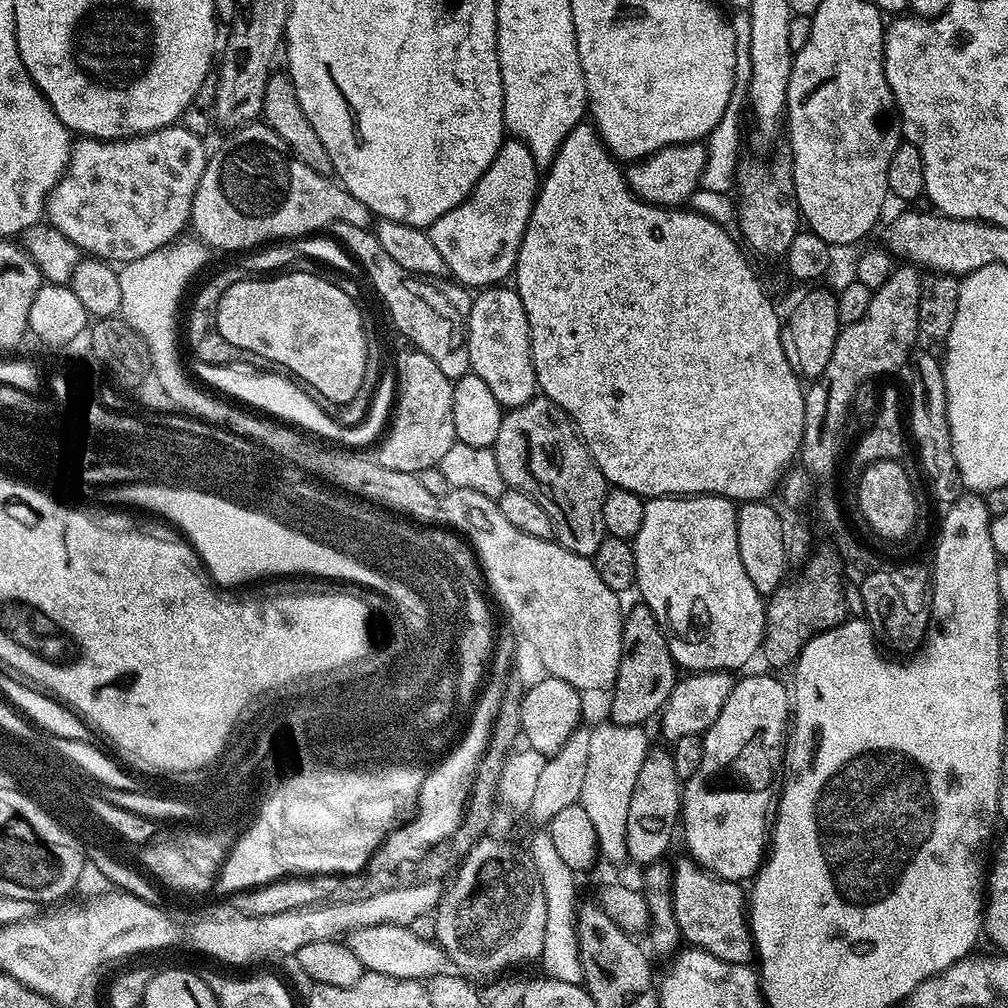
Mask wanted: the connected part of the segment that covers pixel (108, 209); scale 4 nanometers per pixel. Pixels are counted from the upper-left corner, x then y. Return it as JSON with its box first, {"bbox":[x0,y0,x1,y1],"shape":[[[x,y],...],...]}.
{"bbox":[46,126,209,262],"shape":[[[182,126],[159,128],[153,132],[148,132],[144,136],[133,136],[126,140],[77,139],[72,145],[72,157],[68,160],[68,169],[64,171],[63,178],[56,183],[54,190],[48,196],[46,205],[47,223],[52,224],[58,230],[62,230],[62,234],[66,234],[66,238],[70,238],[70,242],[74,242],[74,246],[78,246],[81,253],[105,262],[137,260],[154,250],[166,247],[167,244],[173,243],[183,233],[180,232],[183,228],[187,229],[189,227],[192,219],[194,194],[198,190],[198,182],[202,178],[204,167],[208,164],[209,153],[204,152],[204,143],[205,141],[201,137],[190,134],[190,130],[186,130]]]}

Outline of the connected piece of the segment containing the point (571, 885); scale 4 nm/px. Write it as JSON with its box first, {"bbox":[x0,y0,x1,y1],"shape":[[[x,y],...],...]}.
{"bbox":[528,831,583,984],"shape":[[[540,831],[540,834],[533,838],[528,852],[542,882],[543,893],[546,894],[546,931],[540,964],[544,966],[547,977],[571,984],[580,984],[583,981],[583,972],[580,955],[577,954],[576,913],[578,903],[576,904],[575,898],[577,875],[560,857],[547,831]]]}

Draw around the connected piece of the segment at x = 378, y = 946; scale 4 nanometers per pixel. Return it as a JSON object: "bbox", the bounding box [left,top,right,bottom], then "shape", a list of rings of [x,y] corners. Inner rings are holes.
{"bbox":[346,924,450,981],"shape":[[[379,924],[355,928],[347,933],[346,943],[357,955],[358,961],[370,972],[390,974],[399,980],[427,981],[433,976],[441,975],[444,967],[449,967],[450,959],[439,944],[418,938],[411,927],[402,924]]]}

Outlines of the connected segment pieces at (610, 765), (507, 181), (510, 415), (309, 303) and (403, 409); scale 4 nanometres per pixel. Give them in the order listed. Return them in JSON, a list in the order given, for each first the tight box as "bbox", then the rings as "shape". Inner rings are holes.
[{"bbox":[578,722,650,868],"shape":[[[606,722],[591,731],[590,758],[587,759],[586,779],[582,782],[582,794],[578,803],[594,824],[601,859],[614,868],[627,865],[629,861],[625,840],[630,799],[650,747],[644,730],[641,725],[620,726]]]},{"bbox":[426,139,541,290],"shape":[[[505,139],[494,162],[490,162],[486,174],[482,174],[471,194],[426,229],[430,242],[434,242],[438,254],[442,254],[442,262],[446,262],[451,279],[483,290],[507,281],[504,279],[515,273],[518,250],[541,183],[534,154],[530,154],[522,141]]]},{"bbox":[491,394,610,556],"shape":[[[540,394],[522,406],[507,409],[502,418],[502,426],[498,430],[498,438],[491,450],[497,458],[498,470],[501,471],[505,485],[509,489],[532,496],[534,502],[538,502],[538,506],[546,510],[556,543],[579,556],[595,556],[606,535],[602,522],[602,502],[610,485],[594,462],[590,450],[580,439],[573,421],[565,416],[563,408]]]},{"bbox":[214,272,368,403],"shape":[[[287,272],[267,278],[249,278],[230,286],[222,295],[214,315],[216,328],[220,331],[217,332],[219,339],[238,346],[241,353],[251,354],[260,360],[272,359],[297,381],[314,386],[314,390],[331,403],[348,402],[358,392],[365,373],[368,332],[364,328],[364,316],[352,301],[351,294],[339,288],[334,281],[315,276],[312,272]]]},{"bbox":[374,351,458,474],"shape":[[[407,351],[396,356],[395,405],[390,413],[390,427],[379,441],[380,449],[374,459],[393,470],[421,474],[439,466],[446,452],[458,442],[454,430],[454,381],[446,378],[426,354]]]}]

